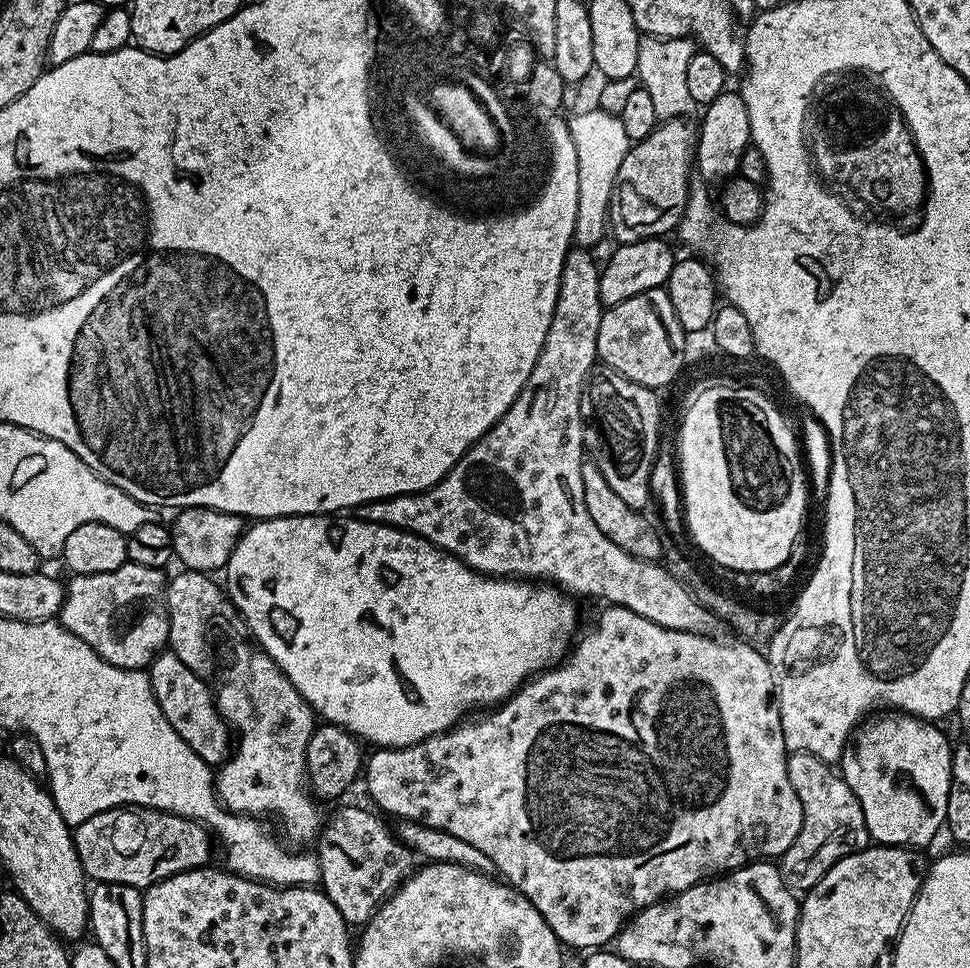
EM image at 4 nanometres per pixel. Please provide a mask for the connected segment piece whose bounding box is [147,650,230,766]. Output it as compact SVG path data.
M165 650L159 656L155 656L150 667L147 669L148 681L152 684L154 698L166 714L166 722L178 730L178 734L198 754L198 758L205 760L209 766L219 766L228 759L230 755L230 725L223 716L220 709L216 707L213 693L208 693L205 681L178 654L171 650Z

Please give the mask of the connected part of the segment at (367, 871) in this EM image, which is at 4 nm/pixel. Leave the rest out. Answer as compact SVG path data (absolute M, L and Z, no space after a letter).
M348 804L323 821L318 837L322 891L350 926L367 924L377 908L412 875L418 864L412 849L379 820L381 817L375 811L372 812Z

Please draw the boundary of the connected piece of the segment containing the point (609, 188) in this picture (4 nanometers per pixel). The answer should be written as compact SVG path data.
M594 110L580 112L568 120L568 129L574 138L574 150L578 150L578 218L574 222L574 240L581 248L595 249L595 244L609 231L608 207L612 191L616 189L618 166L626 158L630 142L622 127L619 115Z

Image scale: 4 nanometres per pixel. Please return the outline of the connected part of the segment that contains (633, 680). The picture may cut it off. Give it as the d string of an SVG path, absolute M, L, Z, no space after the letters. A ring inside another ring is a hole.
M608 606L603 609L605 612L596 620L592 632L588 632L584 637L579 637L580 645L573 647L567 653L566 659L559 666L553 666L529 679L521 686L514 695L509 696L503 704L495 710L489 711L485 720L476 720L473 724L461 722L454 728L449 728L446 732L439 732L436 736L426 738L417 744L411 744L408 748L376 748L373 756L367 757L362 768L362 784L368 787L368 796L377 804L375 807L381 813L389 812L396 816L397 821L413 820L419 824L424 824L434 830L443 830L446 834L454 834L454 838L462 838L462 842L470 842L477 850L482 850L486 858L490 858L493 869L517 892L521 892L529 902L542 914L542 918L554 930L554 934L560 939L561 945L572 948L584 948L583 950L600 950L611 945L621 928L642 909L648 908L652 904L663 901L677 892L685 892L687 888L707 881L709 878L719 877L721 874L735 872L737 868L743 868L745 864L763 861L765 858L779 858L798 838L802 830L802 802L798 802L798 794L794 786L790 786L790 774L788 773L789 749L782 734L782 718L780 717L780 702L778 699L778 681L772 677L772 668L768 665L768 657L759 647L747 642L735 642L736 644L723 644L720 640L711 640L713 637L699 632L683 632L682 630L670 630L650 622L650 618L642 618L634 614L634 610L626 610L619 606Z

